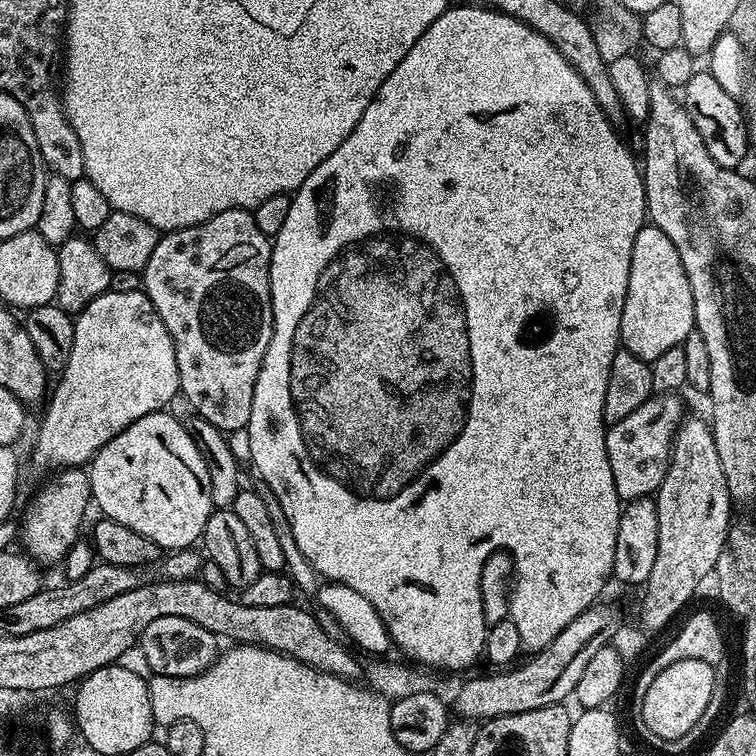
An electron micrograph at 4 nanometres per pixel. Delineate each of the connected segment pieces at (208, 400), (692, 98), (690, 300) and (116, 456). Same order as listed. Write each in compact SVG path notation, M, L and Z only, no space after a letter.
M249 209L222 210L214 218L193 228L163 233L150 254L142 273L142 291L150 298L158 318L174 342L178 362L180 392L188 399L191 411L206 418L219 432L243 433L250 422L254 386L262 358L272 337L272 295L270 294L270 258L272 240L258 230L255 215Z
M698 70L686 82L682 90L682 103L690 114L690 122L698 126L698 134L702 134L702 142L706 142L706 150L710 150L710 158L718 162L723 168L741 167L740 163L748 156L750 145L748 142L748 122L744 119L744 109L707 70Z
M645 223L642 230L638 230L638 238L634 238L634 254L630 254L630 282L628 283L628 293L626 302L622 306L622 322L620 323L620 342L623 351L634 354L642 360L649 362L658 358L658 354L666 354L666 350L679 348L683 345L684 340L690 335L696 327L696 307L694 306L694 294L690 290L690 278L686 278L686 270L682 266L682 258L678 258L678 250L662 230L658 230L652 223Z
M161 410L138 418L122 434L110 438L106 446L96 451L86 471L92 491L92 504L100 507L99 515L122 526L130 526L142 538L150 538L162 550L192 548L203 537L206 522L212 517L214 505L210 494L210 474L206 462L194 446L194 438L186 434L183 423L171 416L171 411Z

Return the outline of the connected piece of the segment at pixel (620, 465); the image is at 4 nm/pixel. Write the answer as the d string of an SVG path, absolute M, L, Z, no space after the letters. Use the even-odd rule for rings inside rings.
M653 394L634 414L622 418L622 422L611 425L606 432L606 454L610 458L610 471L614 474L614 490L618 490L621 501L642 500L657 493L666 478L672 454L672 443L685 419L684 404L676 394Z

